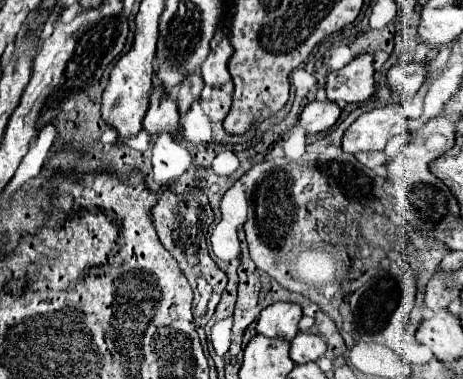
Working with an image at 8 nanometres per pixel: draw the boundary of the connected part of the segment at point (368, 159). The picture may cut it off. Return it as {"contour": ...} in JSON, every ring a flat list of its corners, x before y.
{"contour":[[358,152,356,158,368,168,376,168,376,166,382,166,388,162,388,156,384,152]]}

